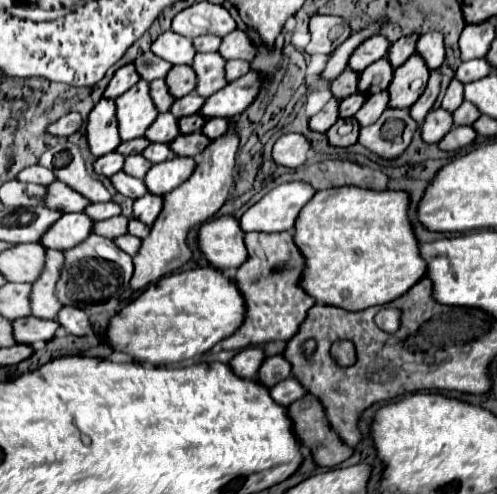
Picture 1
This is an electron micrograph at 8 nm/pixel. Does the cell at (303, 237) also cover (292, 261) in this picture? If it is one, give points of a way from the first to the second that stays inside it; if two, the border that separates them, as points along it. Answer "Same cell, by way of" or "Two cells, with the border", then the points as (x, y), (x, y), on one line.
Two cells, with the border (293, 230), (292, 240), (305, 260), (305, 267), (303, 267), (302, 274), (300, 274), (298, 284), (310, 298), (315, 300), (315, 303)

